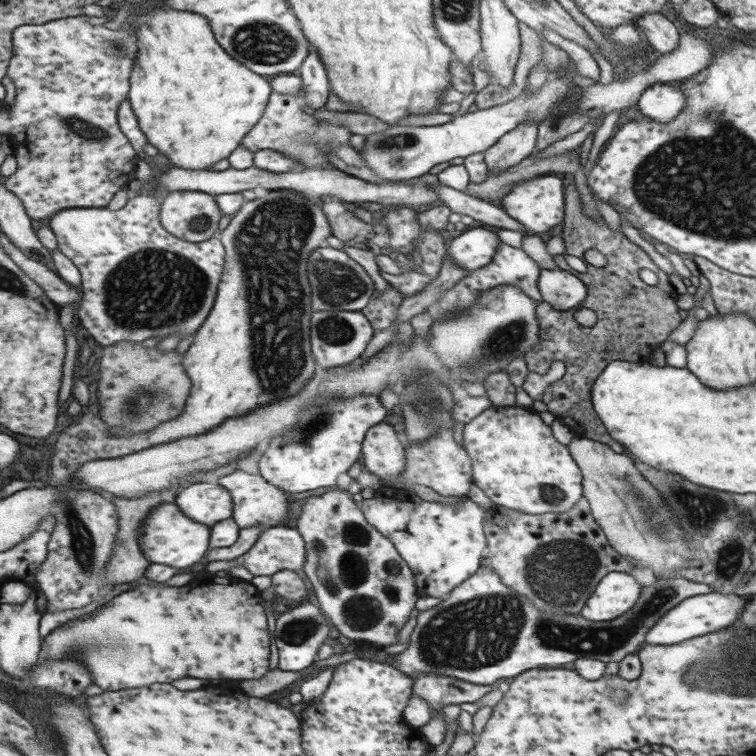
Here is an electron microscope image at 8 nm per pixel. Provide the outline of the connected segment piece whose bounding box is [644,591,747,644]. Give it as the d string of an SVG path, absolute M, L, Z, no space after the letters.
M713 591L686 598L673 606L672 610L662 614L656 624L647 630L644 641L647 644L677 644L699 637L701 634L726 628L733 625L739 618L739 614L742 614L746 600L746 597L740 597L738 594L721 594Z

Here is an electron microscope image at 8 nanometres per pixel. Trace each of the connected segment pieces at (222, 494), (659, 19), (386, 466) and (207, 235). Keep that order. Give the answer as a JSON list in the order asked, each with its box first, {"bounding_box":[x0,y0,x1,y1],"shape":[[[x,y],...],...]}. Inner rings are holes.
[{"bounding_box":[175,480,234,527],"shape":[[[216,480],[189,484],[176,496],[175,503],[189,518],[209,527],[234,518],[234,498],[230,490]]]},{"bounding_box":[635,12,680,54],"shape":[[[646,12],[635,20],[635,26],[643,30],[645,38],[653,51],[660,54],[673,52],[680,42],[677,28],[660,12]]]},{"bounding_box":[361,423,404,484],"shape":[[[377,423],[367,429],[361,445],[365,470],[393,484],[404,469],[404,447],[389,424]]]},{"bounding_box":[162,191,224,242],"shape":[[[175,191],[162,196],[163,226],[177,238],[205,242],[221,233],[224,214],[212,194]]]}]

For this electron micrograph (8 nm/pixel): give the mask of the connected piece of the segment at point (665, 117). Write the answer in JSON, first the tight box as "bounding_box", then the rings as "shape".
{"bounding_box":[636,84,685,123],"shape":[[[651,84],[645,88],[636,102],[641,115],[652,121],[666,123],[681,112],[685,106],[685,95],[676,84]]]}

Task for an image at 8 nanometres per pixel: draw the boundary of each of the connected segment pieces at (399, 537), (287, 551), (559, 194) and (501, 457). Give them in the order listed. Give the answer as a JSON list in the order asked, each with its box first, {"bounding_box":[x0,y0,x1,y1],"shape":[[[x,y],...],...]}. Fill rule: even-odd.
[{"bounding_box":[357,494,485,599],"shape":[[[414,494],[409,499],[397,500],[385,496],[374,496],[357,502],[365,519],[379,534],[385,535],[393,543],[395,551],[414,574],[420,597],[433,596],[443,599],[453,592],[477,570],[485,537],[481,522],[485,508],[469,499],[459,505],[429,502]]]},{"bounding_box":[204,525,307,577],"shape":[[[284,525],[268,528],[260,535],[259,540],[253,546],[253,549],[243,557],[237,558],[231,562],[210,562],[206,564],[204,574],[213,577],[213,574],[220,570],[225,570],[229,575],[231,570],[237,565],[243,565],[251,576],[272,576],[278,574],[282,570],[304,569],[307,564],[306,539],[297,528],[285,527]]]},{"bounding_box":[498,175,563,236],"shape":[[[540,175],[515,183],[498,203],[507,214],[522,224],[531,234],[545,236],[549,228],[563,220],[563,184],[557,176]]]},{"bounding_box":[462,407,581,514],"shape":[[[486,407],[470,421],[464,423],[462,443],[470,458],[473,484],[481,489],[495,505],[517,510],[525,514],[545,514],[547,512],[567,512],[581,499],[581,475],[577,464],[569,456],[565,445],[559,444],[551,430],[541,422],[541,418],[523,407]]]}]

